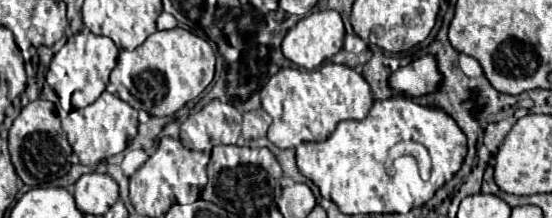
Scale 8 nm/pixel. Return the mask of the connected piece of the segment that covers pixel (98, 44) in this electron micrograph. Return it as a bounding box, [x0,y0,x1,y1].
[47,29,117,111]

